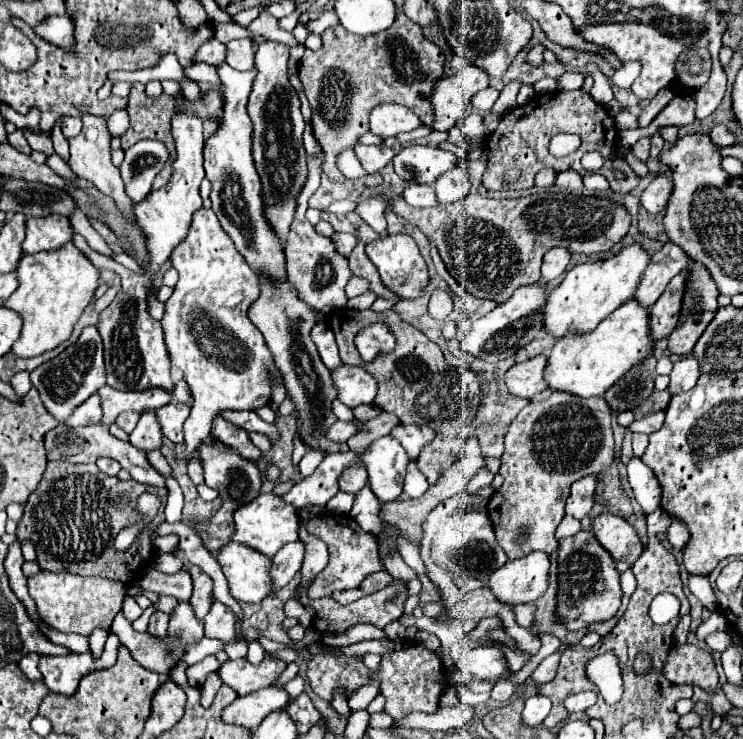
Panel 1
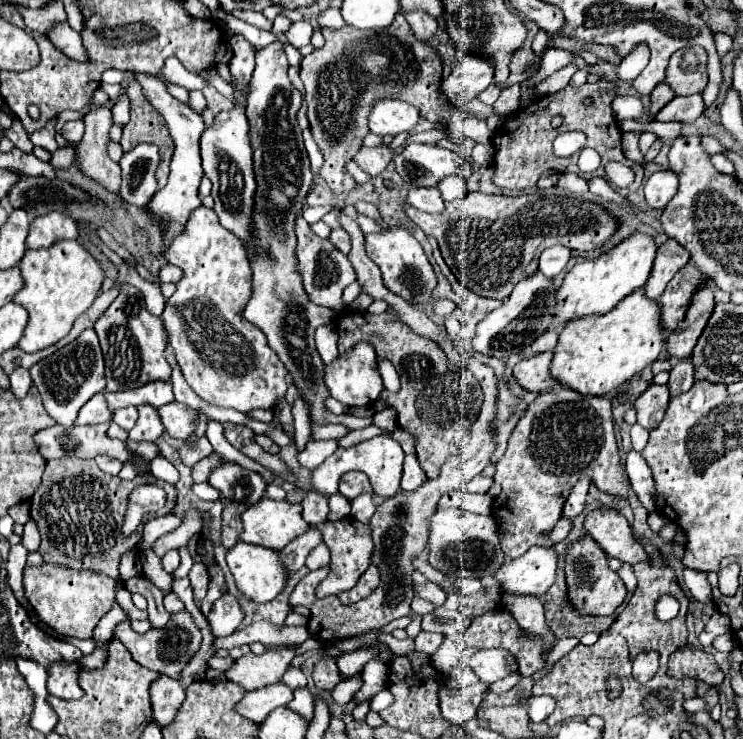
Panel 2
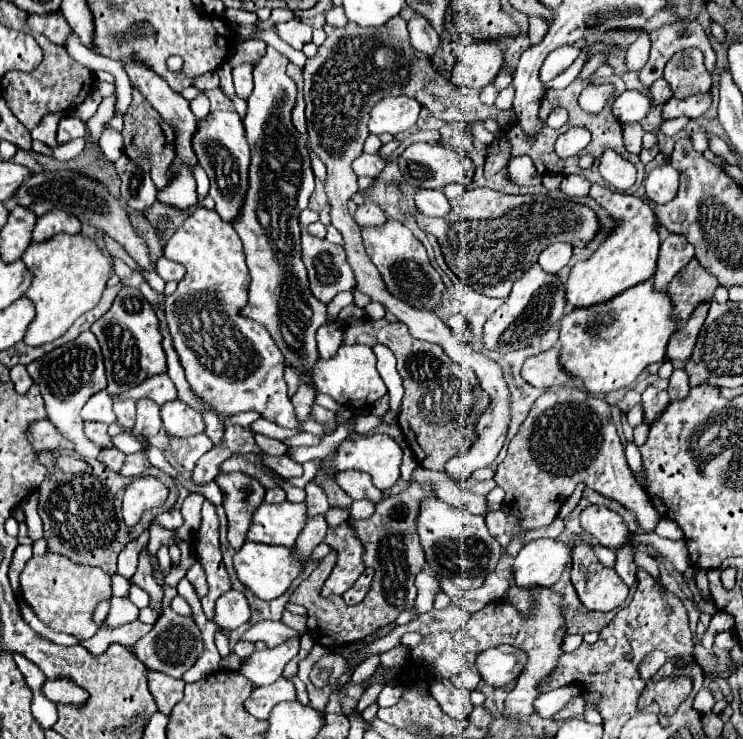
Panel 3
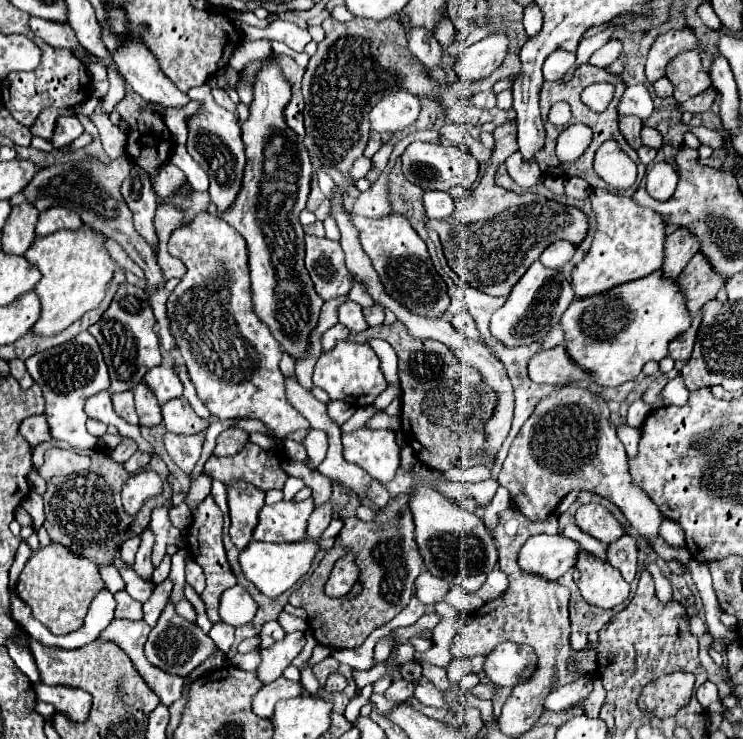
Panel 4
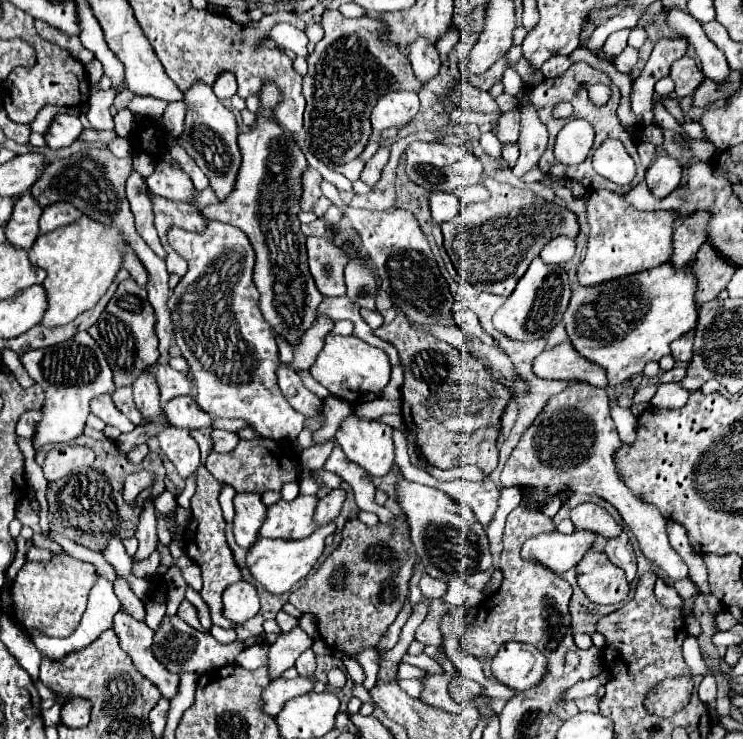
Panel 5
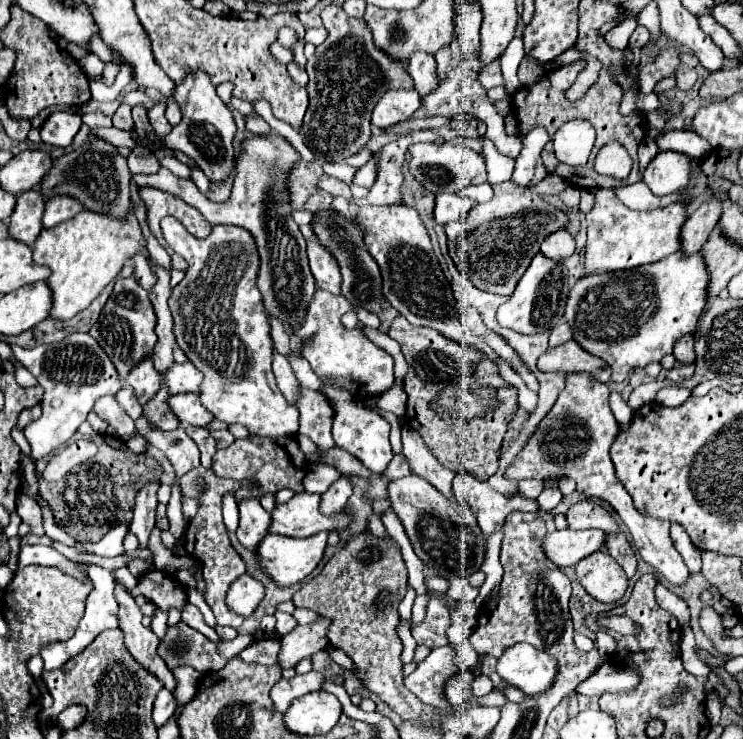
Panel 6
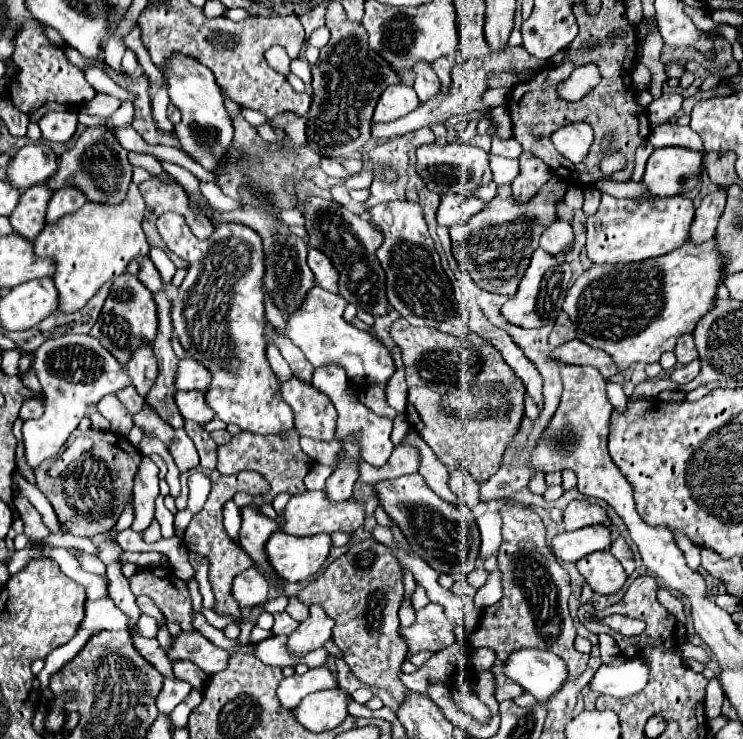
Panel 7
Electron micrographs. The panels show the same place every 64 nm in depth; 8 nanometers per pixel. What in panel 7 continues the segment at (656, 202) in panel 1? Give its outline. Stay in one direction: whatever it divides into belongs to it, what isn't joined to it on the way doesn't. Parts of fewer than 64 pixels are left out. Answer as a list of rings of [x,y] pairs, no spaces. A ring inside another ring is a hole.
[[[656,148],[644,172],[644,184],[654,196],[688,194],[698,188],[702,166],[702,152],[690,148]]]

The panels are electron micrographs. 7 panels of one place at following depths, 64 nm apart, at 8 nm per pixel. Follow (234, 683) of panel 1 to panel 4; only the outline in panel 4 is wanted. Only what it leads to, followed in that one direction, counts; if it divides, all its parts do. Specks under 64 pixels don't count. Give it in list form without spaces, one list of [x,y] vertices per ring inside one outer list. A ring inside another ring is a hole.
[[[292,632],[292,634],[286,634],[282,640],[274,642],[270,648],[262,650],[262,664],[256,670],[260,680],[264,684],[268,684],[268,682],[274,682],[276,678],[280,678],[282,672],[300,654],[304,644],[306,644],[304,632]]]

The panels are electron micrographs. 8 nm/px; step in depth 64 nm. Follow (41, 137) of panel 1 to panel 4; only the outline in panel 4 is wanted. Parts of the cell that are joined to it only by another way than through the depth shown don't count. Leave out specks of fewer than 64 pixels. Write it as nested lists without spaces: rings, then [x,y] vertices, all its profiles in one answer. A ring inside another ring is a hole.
[[[46,108],[46,110],[42,110],[42,112],[40,112],[40,116],[36,118],[34,126],[30,128],[30,130],[32,130],[32,134],[34,134],[34,136],[42,136],[42,138],[50,140],[52,130],[54,130],[54,122],[56,122],[56,118],[58,118],[58,116],[62,116],[62,114],[66,114],[66,112],[64,112],[64,110],[58,110],[58,108]]]

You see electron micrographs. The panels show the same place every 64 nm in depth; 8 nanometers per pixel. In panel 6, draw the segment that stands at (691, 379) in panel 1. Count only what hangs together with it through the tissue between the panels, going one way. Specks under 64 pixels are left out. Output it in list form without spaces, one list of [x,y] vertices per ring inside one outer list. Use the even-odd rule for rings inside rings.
[[[668,386],[668,388],[662,388],[656,396],[656,402],[664,404],[664,406],[680,406],[682,402],[686,402],[690,396],[690,392],[682,386]]]

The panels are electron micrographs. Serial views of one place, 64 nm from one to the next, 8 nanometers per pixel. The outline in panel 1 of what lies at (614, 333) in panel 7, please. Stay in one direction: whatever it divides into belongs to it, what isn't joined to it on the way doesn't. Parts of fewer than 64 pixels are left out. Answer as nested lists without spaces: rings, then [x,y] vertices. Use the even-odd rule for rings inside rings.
[[[636,298],[624,302],[616,312],[606,316],[592,332],[568,332],[562,336],[548,356],[544,378],[552,390],[564,390],[580,398],[604,396],[628,370],[644,364],[654,354],[650,336],[650,312]]]

